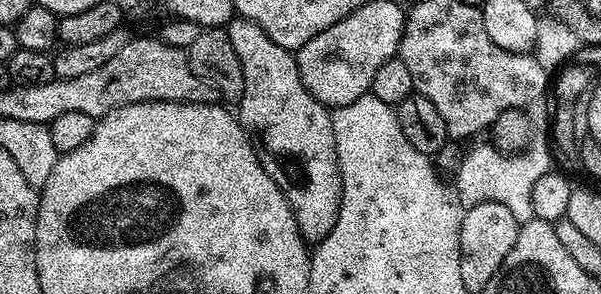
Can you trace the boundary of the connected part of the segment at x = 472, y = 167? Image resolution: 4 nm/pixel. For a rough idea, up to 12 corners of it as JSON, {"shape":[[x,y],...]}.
{"shape":[[531,141],[516,153],[487,142],[454,172],[463,209],[503,204],[534,217],[532,189],[553,167]]}

